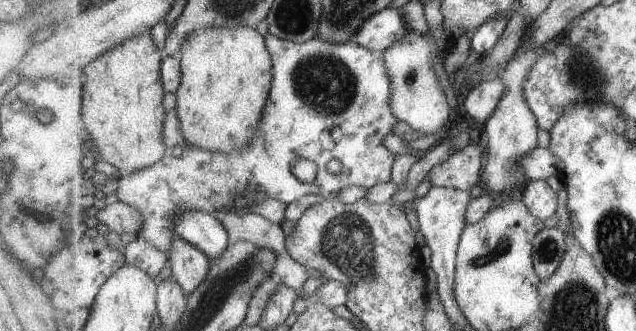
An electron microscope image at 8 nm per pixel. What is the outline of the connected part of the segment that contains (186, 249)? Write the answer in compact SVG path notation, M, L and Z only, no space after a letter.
M180 236L173 242L169 261L171 272L184 289L187 299L206 280L211 269L211 258Z

